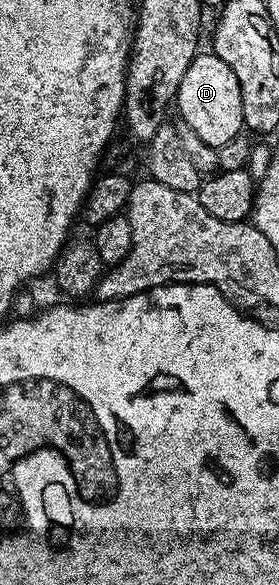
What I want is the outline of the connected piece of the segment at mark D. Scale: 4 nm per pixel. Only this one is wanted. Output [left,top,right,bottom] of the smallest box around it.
[174,51,245,149]

